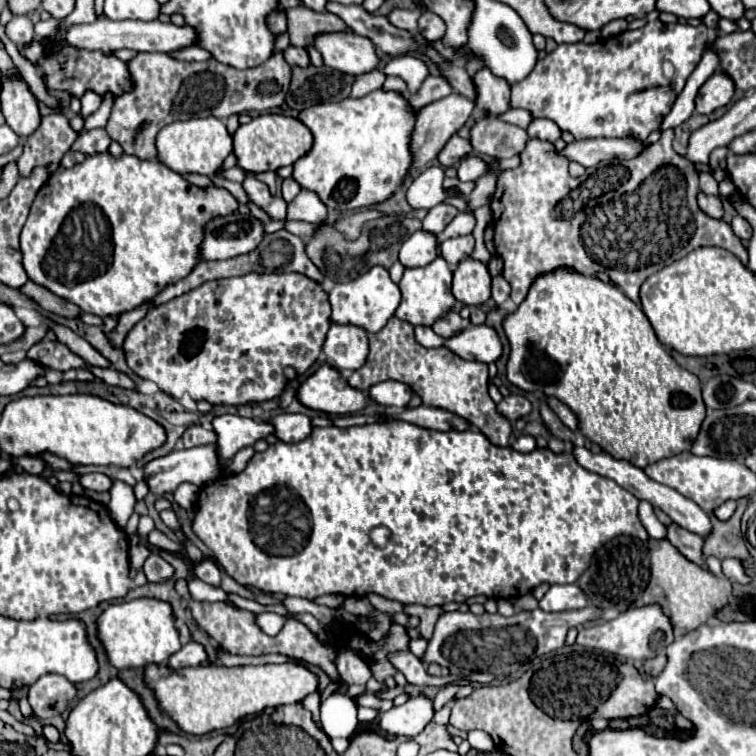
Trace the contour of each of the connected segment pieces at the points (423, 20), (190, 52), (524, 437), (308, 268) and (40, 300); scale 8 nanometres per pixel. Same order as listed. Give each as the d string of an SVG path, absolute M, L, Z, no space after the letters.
M423 10L421 18L419 18L419 32L427 40L441 40L445 36L445 22L437 14Z
M201 46L197 48L185 48L185 52L171 52L171 56L183 58L183 61L197 61L202 62L212 58L211 54Z
M519 434L519 436L513 436L511 442L509 442L511 448L515 448L517 452L531 452L533 448L537 448L535 444L535 438L529 436L529 434Z
M287 232L287 242L293 246L293 256L291 256L289 264L285 264L287 272L299 272L299 274L305 274L305 276L311 278L311 280L323 282L321 272L317 272L315 264L305 256L305 244L303 244L303 240Z
M29 282L21 288L23 294L31 296L45 312L51 312L51 314L57 314L57 316L63 316L63 318L79 318L81 316L81 308L77 308L75 304L63 300L61 296L49 292L47 288L41 288L39 284L35 282Z

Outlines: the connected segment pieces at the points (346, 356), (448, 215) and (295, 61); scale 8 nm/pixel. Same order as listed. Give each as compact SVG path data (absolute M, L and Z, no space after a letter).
M333 324L325 338L323 352L329 360L335 362L339 370L345 370L345 372L357 370L367 358L369 336L359 326Z
M445 202L437 204L437 206L431 208L429 214L423 218L423 230L435 232L435 234L443 232L443 228L457 216L457 212L459 212L459 210L457 210L455 206L451 206L451 204L445 204Z
M287 46L287 50L283 50L283 58L289 66L309 66L309 56L307 56L305 48Z

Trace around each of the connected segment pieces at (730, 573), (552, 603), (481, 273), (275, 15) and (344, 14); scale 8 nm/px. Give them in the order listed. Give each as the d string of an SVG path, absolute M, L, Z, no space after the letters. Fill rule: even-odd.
M723 558L721 560L721 568L723 568L723 576L729 578L729 580L737 580L741 584L747 584L749 582L749 576L745 574L743 566L739 560L735 558Z
M555 584L539 602L541 610L547 612L563 612L563 610L577 610L587 606L587 596L577 584Z
M465 258L453 272L453 296L465 306L481 306L491 296L491 276L487 264Z
M273 10L267 16L267 25L275 36L281 36L285 32L285 12L283 10Z
M333 2L327 4L327 10L337 14L353 32L373 40L373 44L385 54L397 56L415 48L411 42L411 34L391 26L385 16L373 16L361 6L343 6Z

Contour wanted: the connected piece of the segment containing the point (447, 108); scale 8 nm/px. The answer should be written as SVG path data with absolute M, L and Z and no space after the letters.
M455 92L451 96L445 96L441 100L435 100L427 106L419 108L419 112L417 112L417 132L413 132L413 152L417 152L417 156L413 156L413 166L419 168L419 166L425 166L427 162L435 160L437 154L447 144L447 140L463 128L463 124L469 120L473 110L475 110L475 102L461 96L461 94L455 94Z

